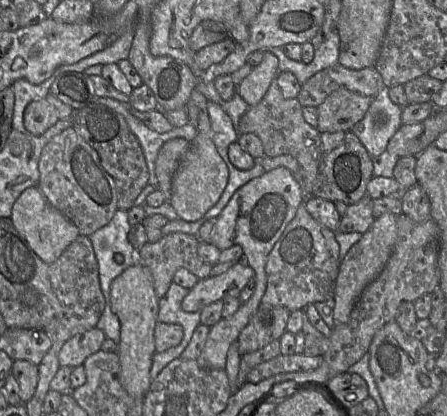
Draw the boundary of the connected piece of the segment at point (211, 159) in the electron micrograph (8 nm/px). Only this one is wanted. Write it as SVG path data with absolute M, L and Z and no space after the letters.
M195 88L192 91L186 109L189 123L195 127L197 134L190 141L189 149L181 159L172 180L172 196L169 202L178 217L187 222L201 220L218 202L228 183L228 167L212 141L207 102L207 98L199 90Z

